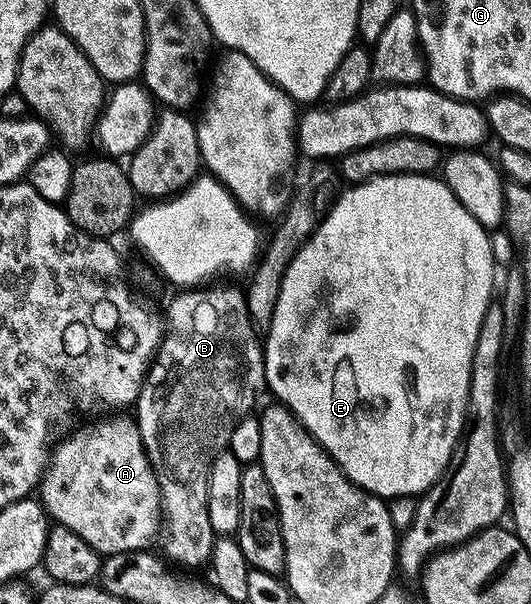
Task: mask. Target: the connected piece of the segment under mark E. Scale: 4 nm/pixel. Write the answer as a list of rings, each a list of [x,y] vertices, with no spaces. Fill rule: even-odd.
[[[388,175],[373,179],[370,183],[358,183],[349,192],[342,194],[325,216],[309,244],[298,253],[287,269],[283,289],[275,309],[273,324],[265,348],[265,381],[268,390],[278,404],[286,407],[297,420],[315,437],[318,445],[333,456],[339,469],[350,481],[364,491],[372,491],[386,501],[420,497],[440,481],[461,434],[469,412],[471,397],[471,373],[475,361],[475,349],[479,341],[479,329],[483,329],[483,317],[487,317],[493,299],[493,278],[497,267],[493,264],[493,243],[486,231],[451,193],[448,185],[437,177],[427,175]]]

